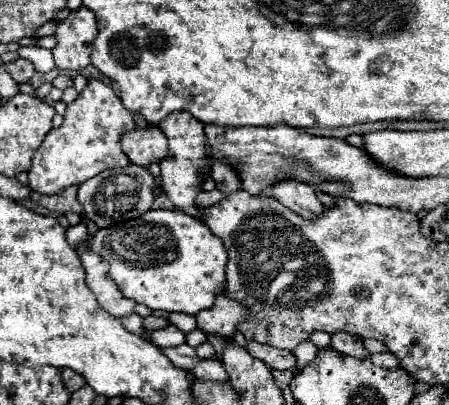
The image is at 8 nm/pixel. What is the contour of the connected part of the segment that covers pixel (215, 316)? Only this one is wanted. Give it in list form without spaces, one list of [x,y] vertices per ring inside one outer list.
[[[216,294],[216,302],[212,308],[198,312],[196,322],[202,332],[216,334],[220,338],[230,338],[236,330],[236,324],[248,316],[250,308],[244,308],[242,304],[236,304],[236,300],[228,298],[226,294]]]

